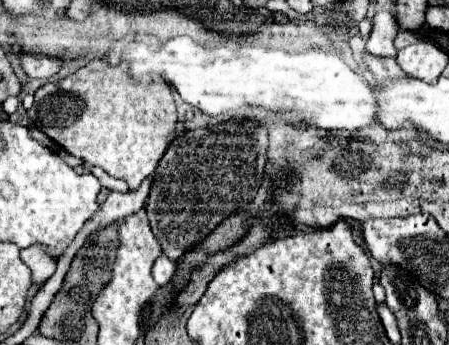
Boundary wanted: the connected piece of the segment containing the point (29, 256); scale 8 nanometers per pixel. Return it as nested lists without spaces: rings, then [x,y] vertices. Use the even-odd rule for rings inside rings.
[[[33,244],[21,250],[21,260],[31,268],[33,284],[43,284],[55,272],[57,264],[57,260],[49,252],[45,252],[45,246],[41,244]]]

